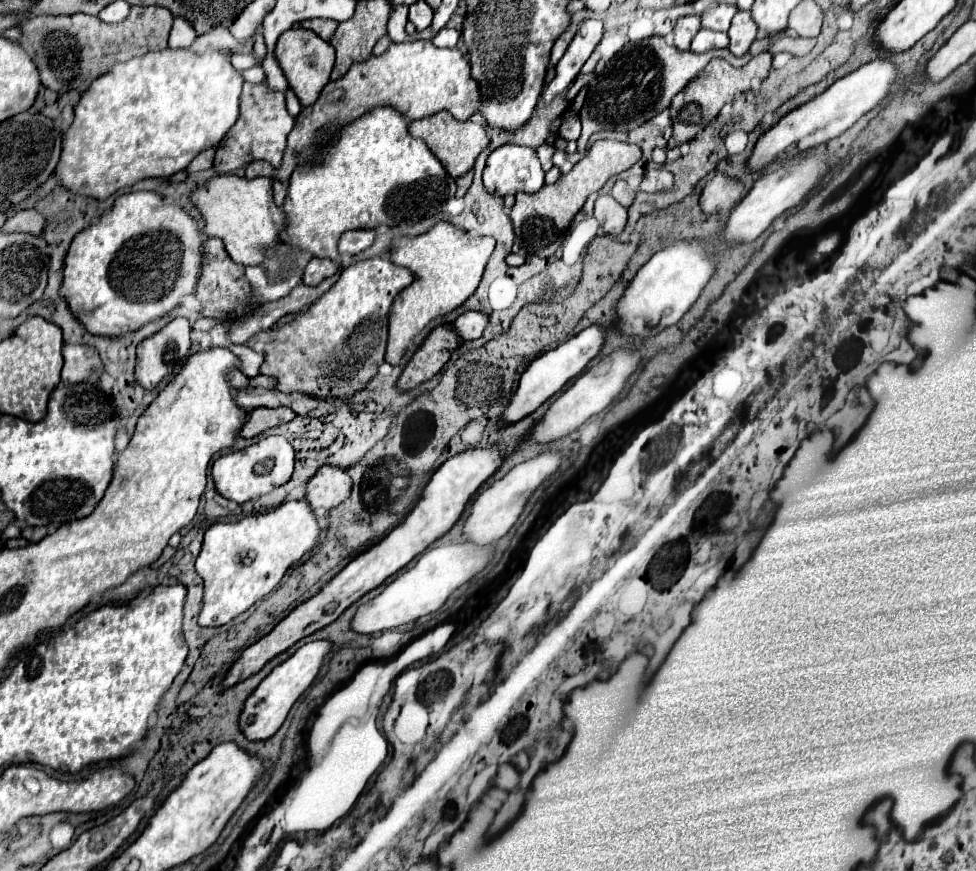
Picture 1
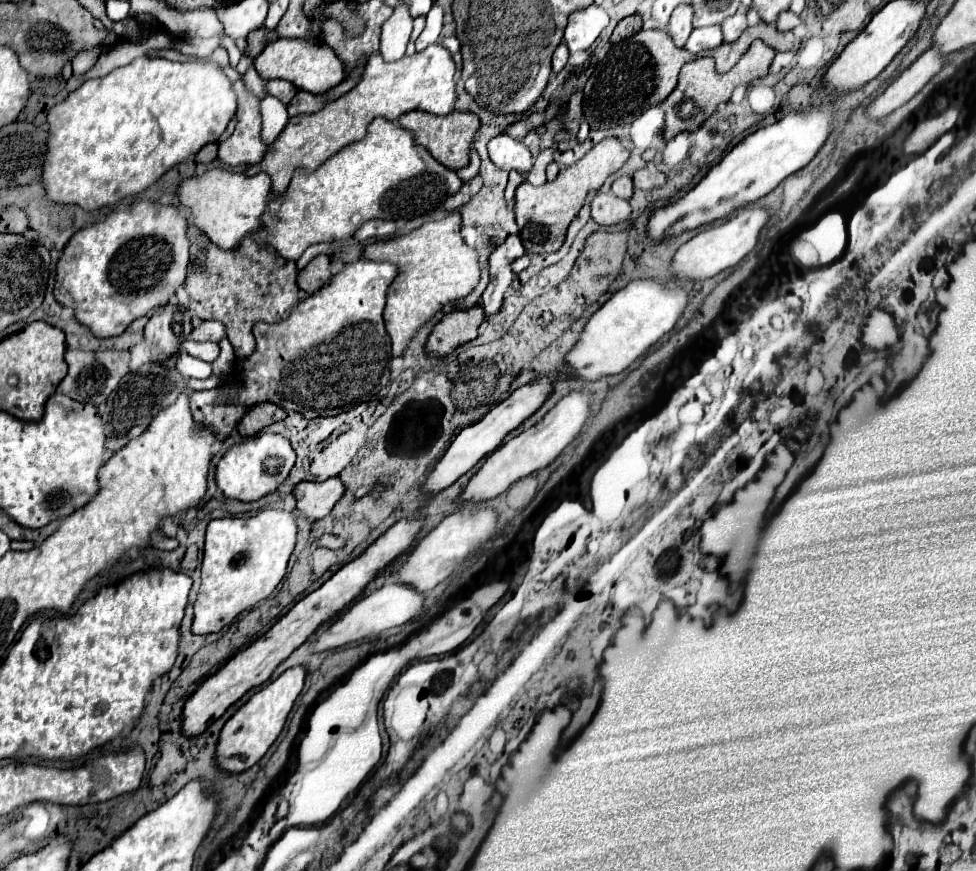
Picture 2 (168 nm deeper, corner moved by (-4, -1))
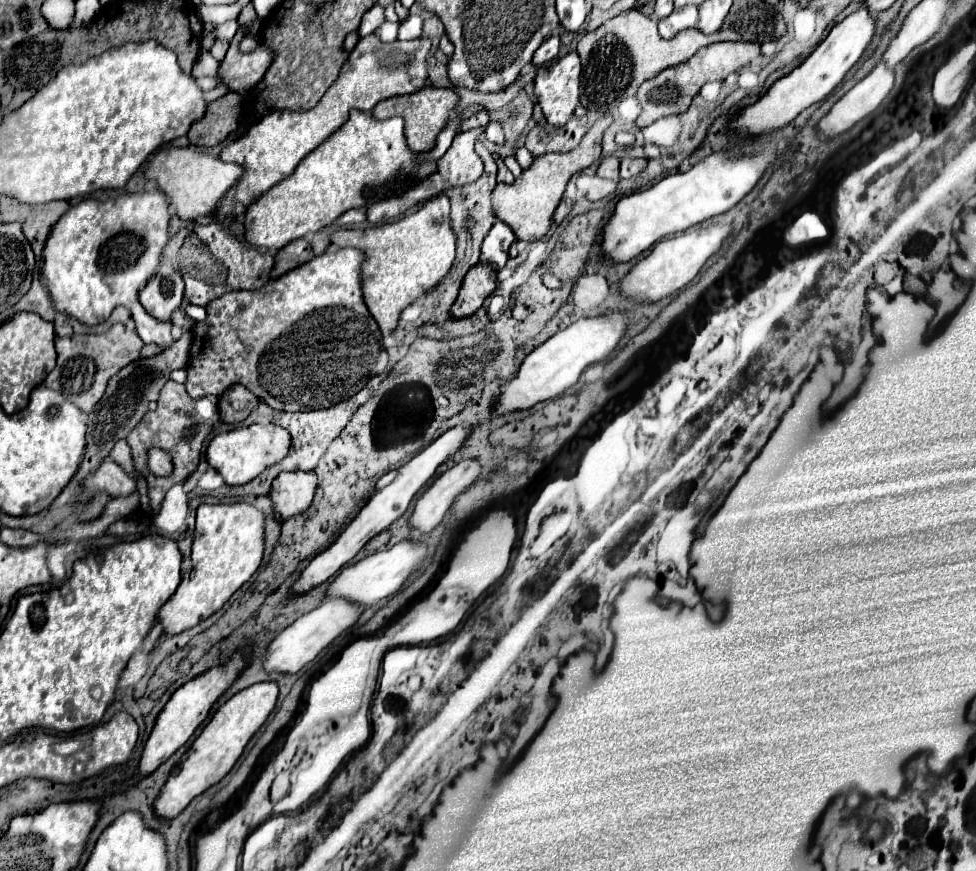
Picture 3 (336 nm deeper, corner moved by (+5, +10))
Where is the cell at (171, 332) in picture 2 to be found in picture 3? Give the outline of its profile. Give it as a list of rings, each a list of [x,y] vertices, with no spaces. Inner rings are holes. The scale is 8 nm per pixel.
[[[163,260],[159,272],[139,292],[139,302],[153,318],[165,322],[181,306],[181,300],[183,278],[175,268],[171,268],[171,264],[167,264],[167,260]]]

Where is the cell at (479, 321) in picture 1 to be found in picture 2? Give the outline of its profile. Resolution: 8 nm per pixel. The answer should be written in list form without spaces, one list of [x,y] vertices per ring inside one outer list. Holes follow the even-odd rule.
[[[508,235],[508,239],[492,251],[488,259],[490,283],[480,299],[480,305],[486,311],[486,315],[494,315],[500,311],[500,299],[504,299],[504,293],[512,285],[512,279],[514,279],[512,261],[525,253],[518,235]]]

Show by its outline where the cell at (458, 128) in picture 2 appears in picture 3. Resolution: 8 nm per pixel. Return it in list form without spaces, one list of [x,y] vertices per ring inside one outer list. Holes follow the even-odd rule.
[[[423,88],[423,92],[417,92],[415,96],[399,96],[391,100],[383,100],[373,108],[373,116],[377,120],[387,120],[391,116],[403,116],[405,120],[405,138],[413,152],[429,152],[435,146],[435,140],[439,132],[447,126],[451,112],[457,108],[459,96],[453,90],[447,88]]]

